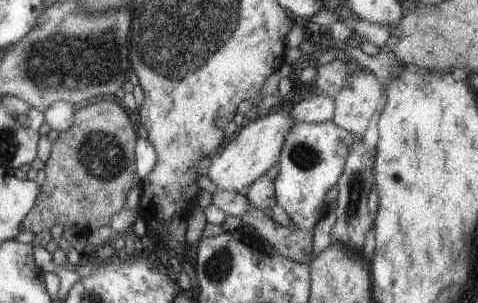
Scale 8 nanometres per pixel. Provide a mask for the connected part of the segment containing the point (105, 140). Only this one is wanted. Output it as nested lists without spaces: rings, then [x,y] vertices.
[[[102,100],[96,102],[95,104],[83,104],[76,108],[75,110],[75,123],[67,130],[59,133],[59,138],[53,140],[51,146],[51,153],[48,160],[45,162],[45,172],[48,176],[42,184],[41,191],[39,192],[38,198],[36,199],[34,208],[24,217],[24,220],[21,224],[21,230],[30,231],[32,234],[38,234],[39,231],[44,229],[51,230],[60,224],[60,226],[70,226],[72,228],[77,228],[84,235],[90,234],[93,230],[102,228],[110,224],[110,218],[116,214],[116,212],[124,212],[124,202],[126,202],[126,192],[137,186],[137,168],[136,168],[136,159],[135,159],[135,144],[138,138],[136,130],[136,120],[132,120],[132,114],[128,116],[128,112],[124,110],[122,104],[116,104],[116,102],[108,102],[108,100]]]

